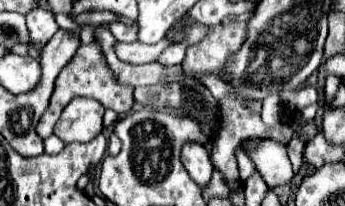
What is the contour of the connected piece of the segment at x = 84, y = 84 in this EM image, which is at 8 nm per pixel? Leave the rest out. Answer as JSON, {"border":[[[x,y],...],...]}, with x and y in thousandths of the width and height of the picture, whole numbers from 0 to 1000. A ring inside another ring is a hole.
{"border":[[[270,204],[270,214],[252,214],[252,223],[229,223],[229,243],[223,243],[217,272],[206,282],[206,301],[171,350],[171,369],[165,369],[165,388],[159,388],[159,437],[154,437],[154,466],[148,466],[148,505],[142,505],[142,524],[125,544],[125,563],[119,563],[113,602],[107,602],[107,650],[113,650],[125,680],[154,650],[154,612],[159,612],[159,592],[165,592],[177,534],[183,534],[183,524],[206,495],[206,476],[217,476],[217,466],[252,466],[252,476],[287,485],[304,524],[333,534],[345,563],[368,553],[368,544],[380,534],[380,515],[386,515],[386,427],[380,427],[380,417],[351,417],[351,408],[328,379],[328,359],[322,359],[322,340],[316,340],[310,301],[304,301],[304,282],[299,282],[299,252],[293,252],[287,204]]]}

